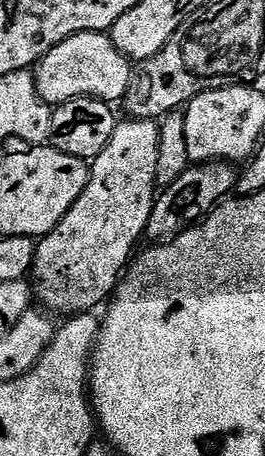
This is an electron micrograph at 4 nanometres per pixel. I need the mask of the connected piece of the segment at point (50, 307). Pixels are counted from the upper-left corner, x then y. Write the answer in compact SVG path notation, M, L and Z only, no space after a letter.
M130 117L119 122L108 146L90 163L90 180L84 193L76 197L76 205L64 213L60 225L56 225L52 233L37 240L38 248L29 278L32 280L33 298L37 302L39 299L47 312L59 311L62 317L78 317L83 314L81 311L86 311L97 303L105 304L113 296L139 246L138 238L141 240L145 236L148 217L154 208L158 187L156 157L160 149L158 129L159 124L152 119Z

